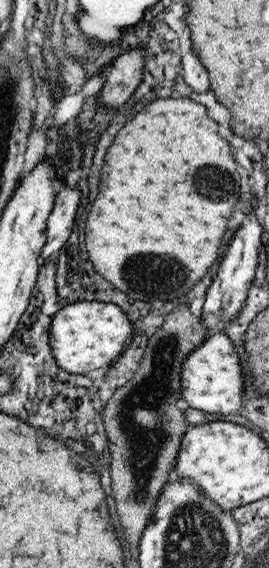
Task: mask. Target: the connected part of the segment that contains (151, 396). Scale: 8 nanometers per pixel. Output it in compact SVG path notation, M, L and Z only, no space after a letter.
M180 304L163 316L155 335L148 341L143 360L133 378L120 386L103 410L103 422L111 450L111 480L117 512L121 516L127 542L139 546L155 503L166 482L172 477L176 458L186 433L184 421L175 405L181 396L183 361L208 337L201 316L191 313L189 305Z

